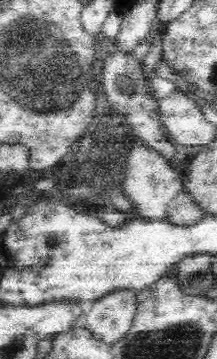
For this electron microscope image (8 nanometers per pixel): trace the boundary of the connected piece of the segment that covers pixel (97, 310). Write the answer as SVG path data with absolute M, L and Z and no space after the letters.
M114 287L91 302L78 325L91 331L96 339L114 343L132 327L137 293L134 287Z

